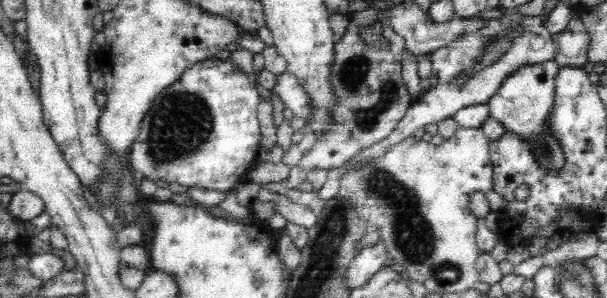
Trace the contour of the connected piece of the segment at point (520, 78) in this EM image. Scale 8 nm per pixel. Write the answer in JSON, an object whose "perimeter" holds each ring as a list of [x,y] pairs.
{"perimeter":[[[554,60],[524,65],[502,83],[502,87],[487,103],[490,106],[490,117],[497,119],[508,132],[513,132],[529,146],[535,162],[546,175],[562,173],[566,165],[564,148],[560,144],[560,138],[552,133],[550,125],[556,99],[556,75],[560,69],[560,65]]]}

